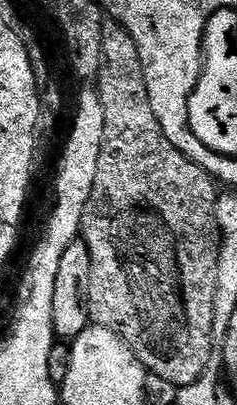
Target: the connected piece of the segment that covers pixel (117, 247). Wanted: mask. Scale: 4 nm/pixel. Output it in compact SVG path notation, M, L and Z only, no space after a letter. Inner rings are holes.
M109 18L101 26L101 72L95 78L95 88L103 102L105 125L103 126L103 146L99 154L99 170L95 174L95 186L91 190L91 198L85 207L81 219L80 235L85 241L87 250L91 250L91 290L89 291L89 319L94 325L106 327L114 331L134 352L135 358L142 363L149 374L173 384L174 389L191 386L211 366L209 360L213 356L213 319L215 318L215 290L219 278L219 258L221 257L221 227L215 218L215 202L219 195L218 185L214 177L204 168L200 168L191 158L187 158L163 134L159 126L159 118L155 118L155 110L151 106L151 98L147 94L147 82L143 74L143 66L139 58L139 50L116 20Z

